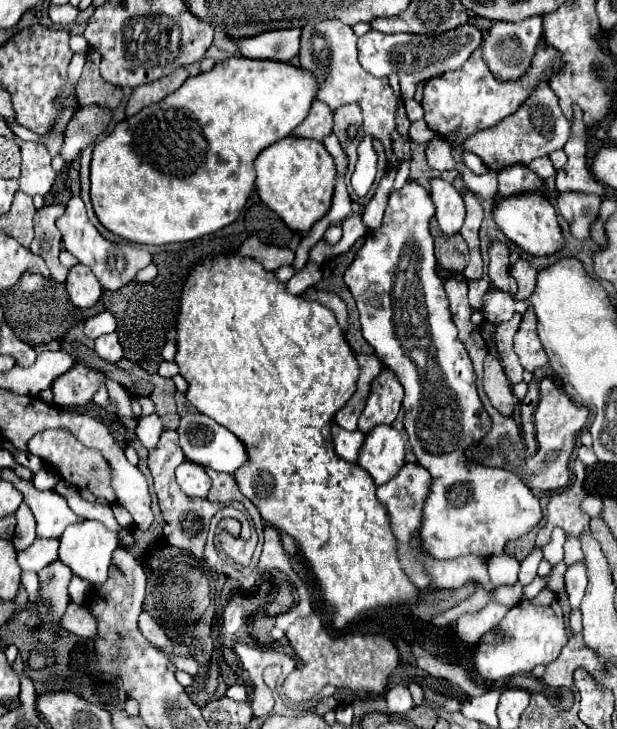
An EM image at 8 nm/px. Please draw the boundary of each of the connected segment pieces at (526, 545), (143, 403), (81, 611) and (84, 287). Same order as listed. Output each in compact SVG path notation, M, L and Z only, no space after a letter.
M532 531L532 533L528 533L528 535L512 541L512 543L508 543L506 553L512 555L512 557L516 557L518 561L524 561L526 555L528 555L528 553L532 551L532 547L534 547L534 539L536 539L536 531Z
M132 397L132 407L134 407L136 415L140 415L140 417L154 413L154 403L144 397Z
M70 603L68 609L64 611L64 617L60 619L60 625L62 629L74 633L74 635L80 635L80 637L86 637L86 639L92 639L94 637L94 629L96 629L96 621L94 617L88 615L88 609L82 607L82 605L76 605L76 603Z
M80 263L70 269L66 279L66 291L72 303L80 309L92 307L102 295L102 287L96 275L86 265L80 265Z

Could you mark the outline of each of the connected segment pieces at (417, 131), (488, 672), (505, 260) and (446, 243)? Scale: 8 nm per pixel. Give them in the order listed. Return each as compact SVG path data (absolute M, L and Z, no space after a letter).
M424 119L414 121L410 125L410 141L414 141L414 143L428 143L434 137L436 137L436 133L424 123Z
M542 589L532 601L520 603L520 607L512 609L504 621L500 621L500 625L504 631L502 643L484 637L476 649L476 671L490 681L500 681L518 673L530 673L540 663L552 663L568 641L562 609L550 589Z
M492 241L490 249L488 249L490 261L488 261L488 275L490 275L490 283L496 285L498 289L516 295L518 287L516 287L516 279L510 273L510 249L508 243L502 241Z
M430 223L430 231L434 237L434 247L436 247L436 259L442 269L462 273L466 263L468 263L468 247L462 239L460 233L456 235L444 235L438 227L438 223Z

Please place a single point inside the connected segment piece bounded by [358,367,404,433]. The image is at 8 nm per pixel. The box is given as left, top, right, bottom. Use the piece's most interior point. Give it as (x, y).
(384, 402)

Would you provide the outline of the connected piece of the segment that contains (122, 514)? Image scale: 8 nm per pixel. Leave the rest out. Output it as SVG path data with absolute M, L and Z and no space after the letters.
M114 503L114 505L112 505L112 511L114 511L114 517L116 517L116 521L118 521L118 525L120 525L120 527L130 529L130 527L134 525L132 515L126 511L124 507L118 507L118 503Z

